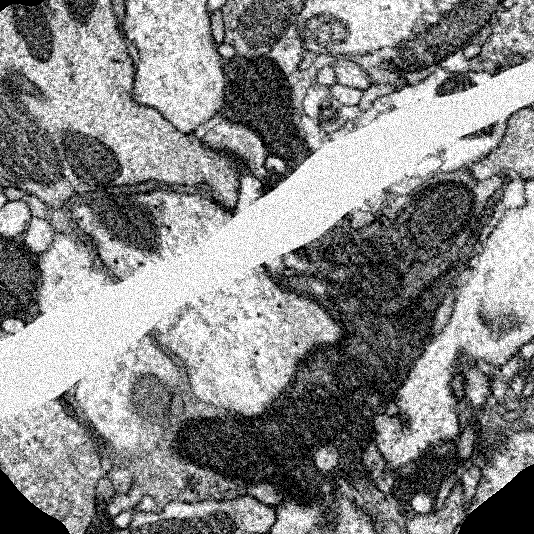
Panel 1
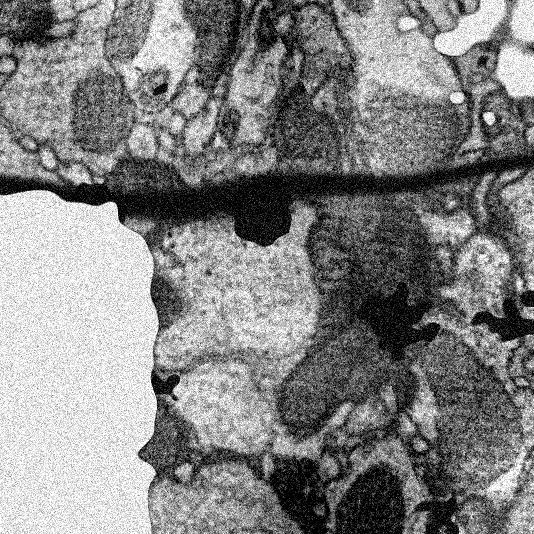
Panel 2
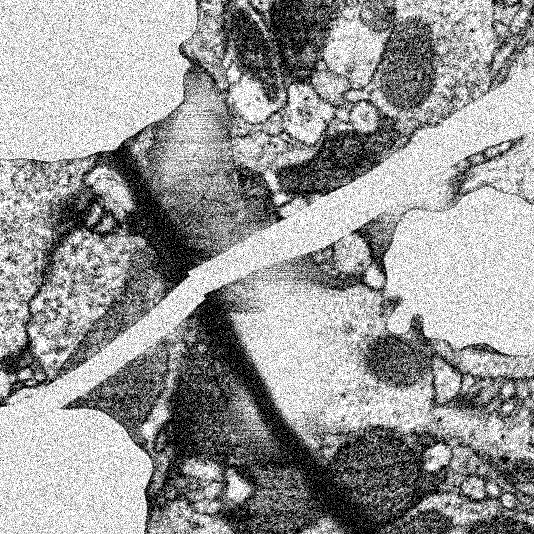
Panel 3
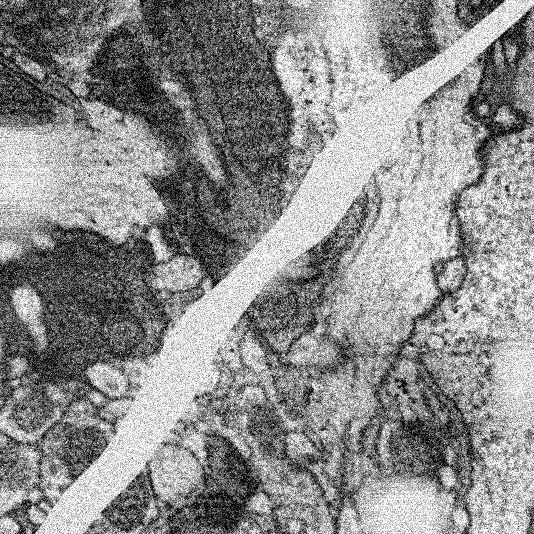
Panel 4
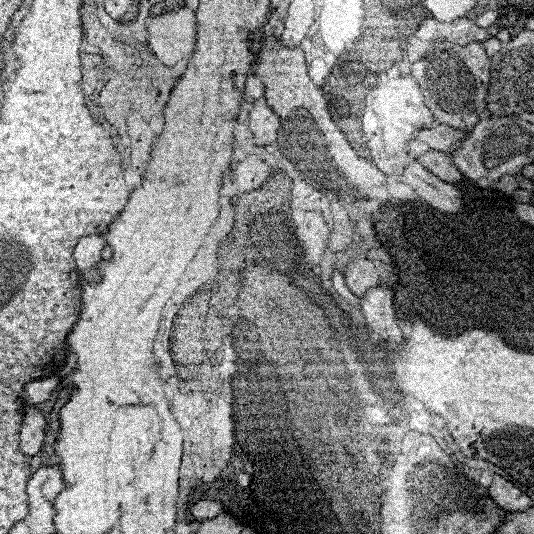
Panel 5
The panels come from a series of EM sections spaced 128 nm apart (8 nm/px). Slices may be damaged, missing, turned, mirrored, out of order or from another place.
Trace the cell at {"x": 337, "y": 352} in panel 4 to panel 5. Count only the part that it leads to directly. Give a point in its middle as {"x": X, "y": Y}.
{"x": 249, "y": 175}

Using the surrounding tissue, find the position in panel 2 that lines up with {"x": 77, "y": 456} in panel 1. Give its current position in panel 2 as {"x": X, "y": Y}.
{"x": 248, "y": 496}

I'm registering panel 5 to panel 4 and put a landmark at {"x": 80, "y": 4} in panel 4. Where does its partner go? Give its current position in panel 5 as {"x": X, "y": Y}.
{"x": 428, "y": 513}

